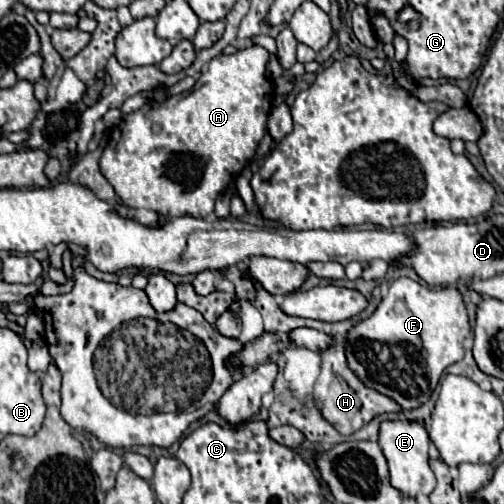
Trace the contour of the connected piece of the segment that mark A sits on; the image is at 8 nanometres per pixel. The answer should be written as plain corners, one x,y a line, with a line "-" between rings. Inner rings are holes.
254,44
236,50
230,56
216,56
198,80
198,90
168,96
164,102
146,102
140,110
122,114
118,126
108,130
108,146
100,158
100,170
114,192
130,208
148,208
168,216
208,218
214,212
216,198
236,182
244,166
254,158
258,142
266,132
266,118
272,110
274,82
266,74
268,50
-
150,124
162,124
160,134
150,132

